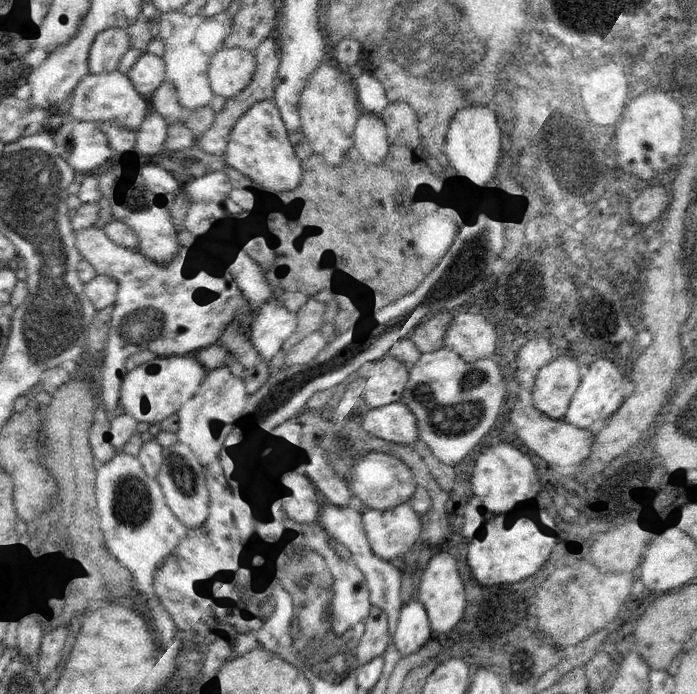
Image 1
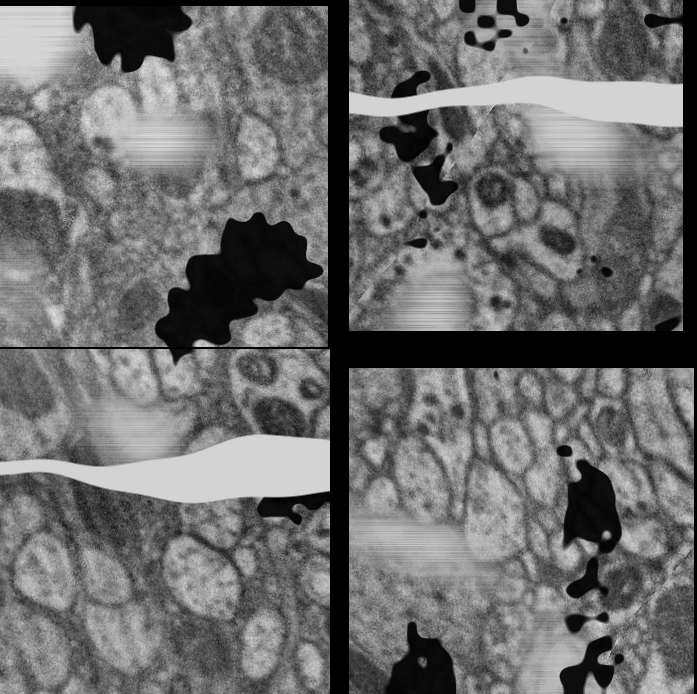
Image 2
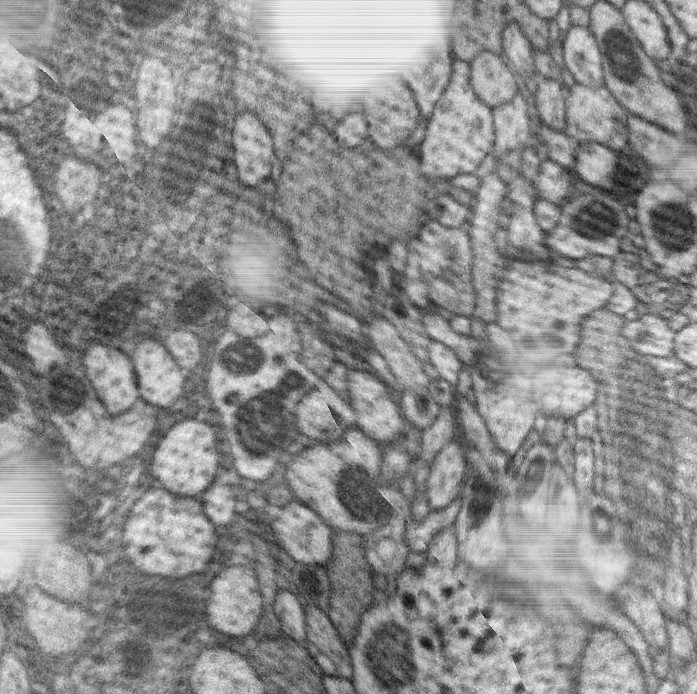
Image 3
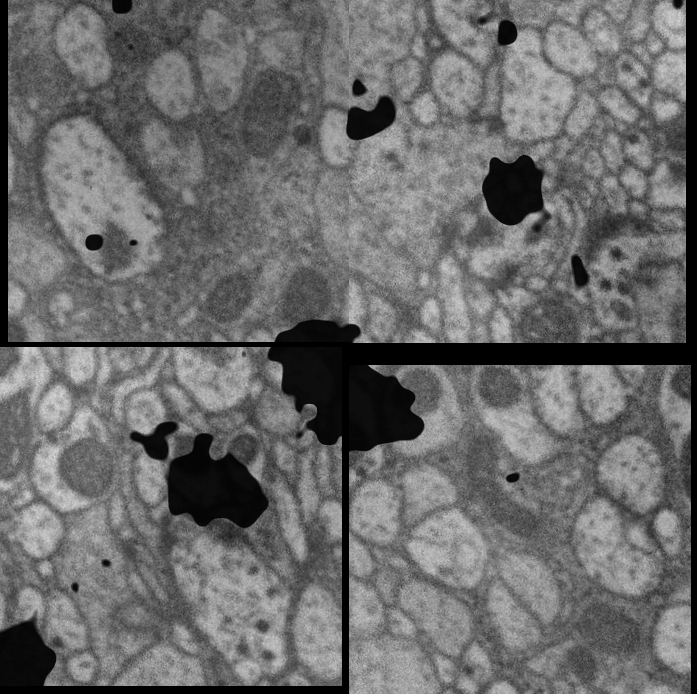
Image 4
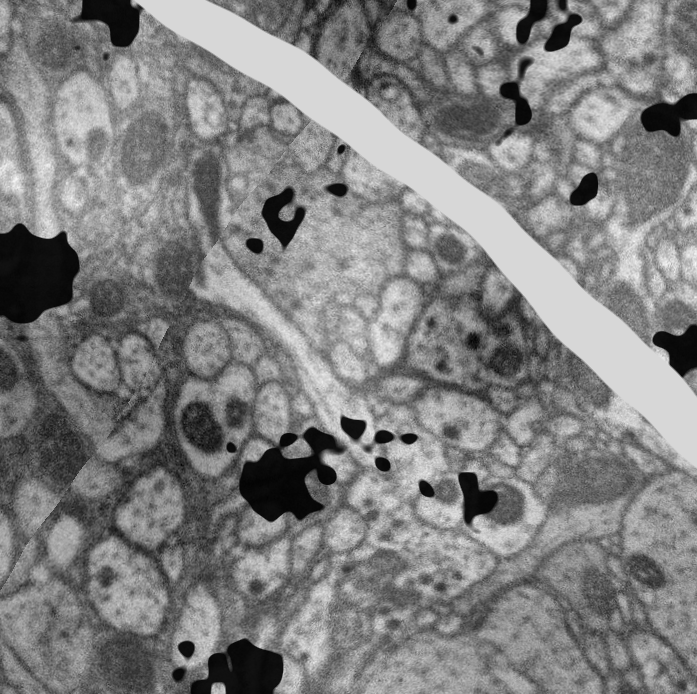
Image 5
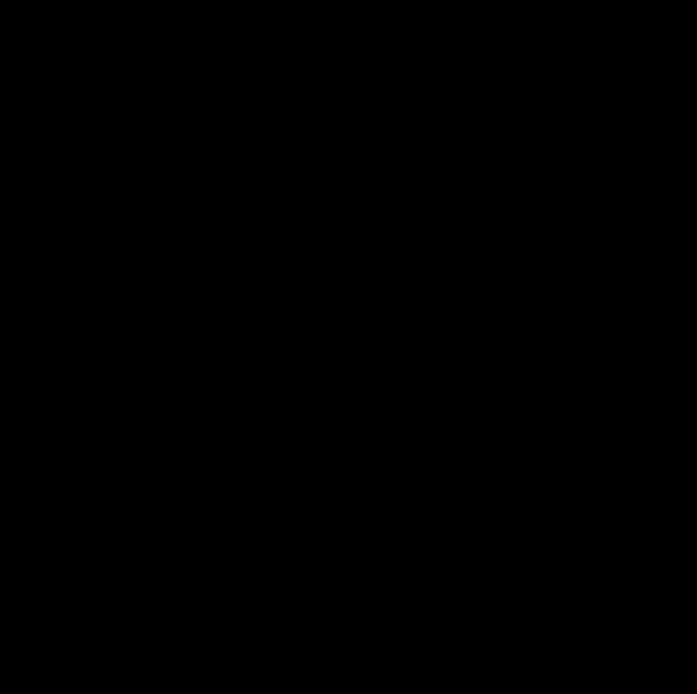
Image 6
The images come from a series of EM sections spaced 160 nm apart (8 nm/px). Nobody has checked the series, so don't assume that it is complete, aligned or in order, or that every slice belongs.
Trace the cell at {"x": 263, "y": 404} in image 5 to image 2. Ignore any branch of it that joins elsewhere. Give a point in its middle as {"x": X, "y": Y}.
{"x": 356, "y": 37}

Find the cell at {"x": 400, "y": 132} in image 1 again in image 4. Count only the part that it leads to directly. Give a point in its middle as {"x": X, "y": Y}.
{"x": 407, "y": 78}

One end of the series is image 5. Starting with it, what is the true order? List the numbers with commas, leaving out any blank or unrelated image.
5, 1, 2, 3, 4

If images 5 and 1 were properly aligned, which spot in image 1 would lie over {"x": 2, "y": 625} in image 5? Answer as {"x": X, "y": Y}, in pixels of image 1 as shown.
{"x": 619, "y": 593}

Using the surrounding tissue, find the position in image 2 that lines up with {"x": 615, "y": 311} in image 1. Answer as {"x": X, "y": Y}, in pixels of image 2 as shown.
{"x": 123, "y": 300}

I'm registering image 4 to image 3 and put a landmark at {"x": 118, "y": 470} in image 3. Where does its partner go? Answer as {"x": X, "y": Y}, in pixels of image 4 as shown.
{"x": 561, "y": 479}

